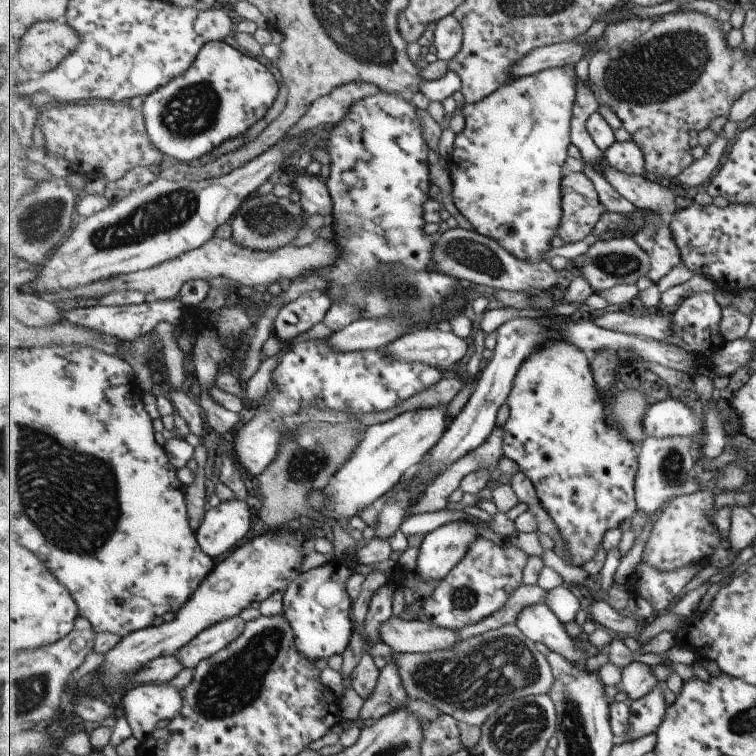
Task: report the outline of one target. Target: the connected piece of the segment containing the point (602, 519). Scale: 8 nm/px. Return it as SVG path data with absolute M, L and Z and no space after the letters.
M553 340L547 342L541 350L535 350L535 354L531 358L527 358L521 366L521 370L517 372L514 386L508 398L508 406L510 407L510 415L505 426L505 444L503 444L504 456L510 458L517 464L519 471L523 471L531 479L535 485L537 496L543 508L547 510L549 516L553 518L553 522L557 524L561 536L567 540L567 550L573 556L572 566L579 566L591 560L595 556L595 552L603 542L603 536L609 529L618 528L621 522L627 522L635 518L635 513L638 512L638 503L636 502L636 485L639 466L639 446L635 442L631 442L631 438L627 438L627 434L623 434L623 426L612 423L607 425L605 417L607 416L607 408L605 402L602 401L602 396L599 396L598 386L594 379L594 371L592 370L591 356L579 346L575 346L573 342L565 342L565 340Z

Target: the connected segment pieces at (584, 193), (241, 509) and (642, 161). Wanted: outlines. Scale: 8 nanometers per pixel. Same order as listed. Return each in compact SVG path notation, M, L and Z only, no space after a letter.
M583 172L563 178L563 220L559 236L565 243L577 242L593 234L605 206L599 200L595 184Z
M233 498L209 508L195 534L203 552L215 558L231 548L234 550L235 544L251 530L251 507L254 505L250 498L247 501Z
M633 140L615 142L610 149L605 151L606 163L629 174L643 175L646 172L646 154L642 147Z

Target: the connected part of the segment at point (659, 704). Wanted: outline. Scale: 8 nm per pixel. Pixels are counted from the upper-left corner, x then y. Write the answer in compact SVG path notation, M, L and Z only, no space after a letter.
M663 685L651 690L647 696L633 701L630 706L631 720L629 720L631 732L623 736L622 741L633 742L656 733L665 720L667 708Z

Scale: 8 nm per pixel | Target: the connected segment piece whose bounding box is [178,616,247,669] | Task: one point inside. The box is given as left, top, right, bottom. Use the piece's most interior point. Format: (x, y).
(209, 642)

